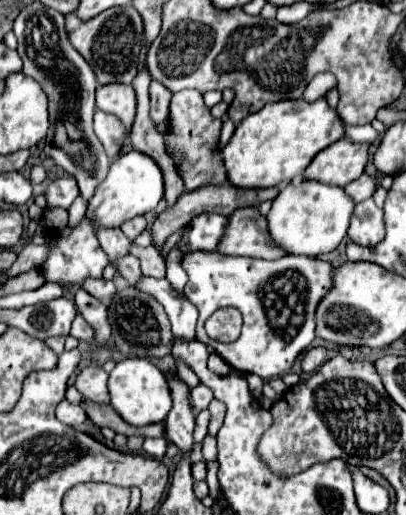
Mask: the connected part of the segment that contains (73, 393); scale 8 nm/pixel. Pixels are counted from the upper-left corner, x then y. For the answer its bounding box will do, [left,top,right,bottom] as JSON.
[66,385,166,438]

